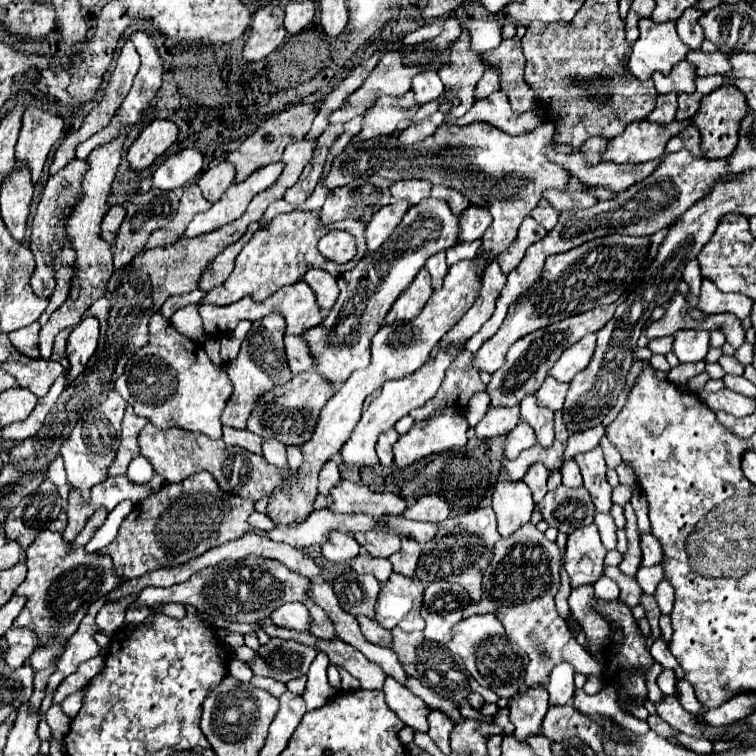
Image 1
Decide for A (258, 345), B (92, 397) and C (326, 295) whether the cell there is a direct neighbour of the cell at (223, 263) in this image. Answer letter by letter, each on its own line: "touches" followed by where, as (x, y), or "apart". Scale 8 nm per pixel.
A: apart
B: touches (222, 250)
C: apart

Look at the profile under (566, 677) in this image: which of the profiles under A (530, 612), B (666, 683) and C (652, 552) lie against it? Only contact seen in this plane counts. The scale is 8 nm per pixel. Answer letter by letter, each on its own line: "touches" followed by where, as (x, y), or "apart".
A: touches (557, 665)
B: apart
C: apart

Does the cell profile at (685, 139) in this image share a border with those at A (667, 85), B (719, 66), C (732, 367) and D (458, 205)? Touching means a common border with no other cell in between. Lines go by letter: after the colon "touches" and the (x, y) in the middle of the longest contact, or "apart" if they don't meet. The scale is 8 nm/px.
A: apart
B: apart
C: apart
D: apart

